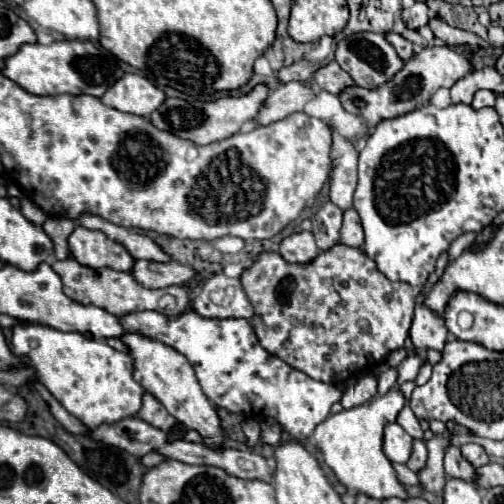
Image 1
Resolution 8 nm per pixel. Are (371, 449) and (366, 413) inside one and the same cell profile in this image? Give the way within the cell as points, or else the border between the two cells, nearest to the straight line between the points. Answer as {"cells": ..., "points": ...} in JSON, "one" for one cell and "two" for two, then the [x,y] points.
{"cells":"one","points":[[368,438]]}

